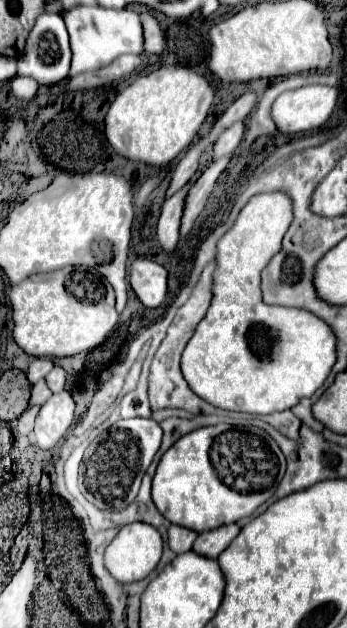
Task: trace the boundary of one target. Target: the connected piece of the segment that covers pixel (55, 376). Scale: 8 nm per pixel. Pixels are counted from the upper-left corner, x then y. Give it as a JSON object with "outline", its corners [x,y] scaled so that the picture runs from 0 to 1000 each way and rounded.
{"outline":[[[153,584],[147,594],[130,600],[130,607],[135,607],[135,613],[141,613],[141,619],[147,619],[153,626],[182,623],[187,604],[193,604],[193,594],[187,594],[176,584]]]}

